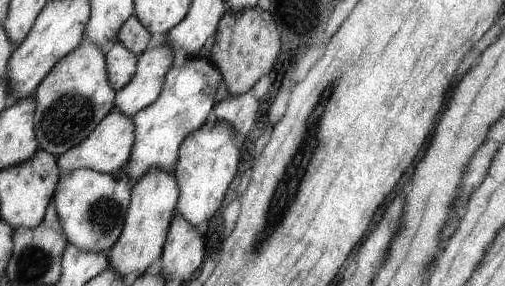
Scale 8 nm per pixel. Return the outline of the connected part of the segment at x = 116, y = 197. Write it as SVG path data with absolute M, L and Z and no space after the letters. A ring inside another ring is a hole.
M79 168L62 173L53 202L68 243L87 251L109 251L115 246L124 229L126 211L130 207L135 182L125 169L98 172Z

